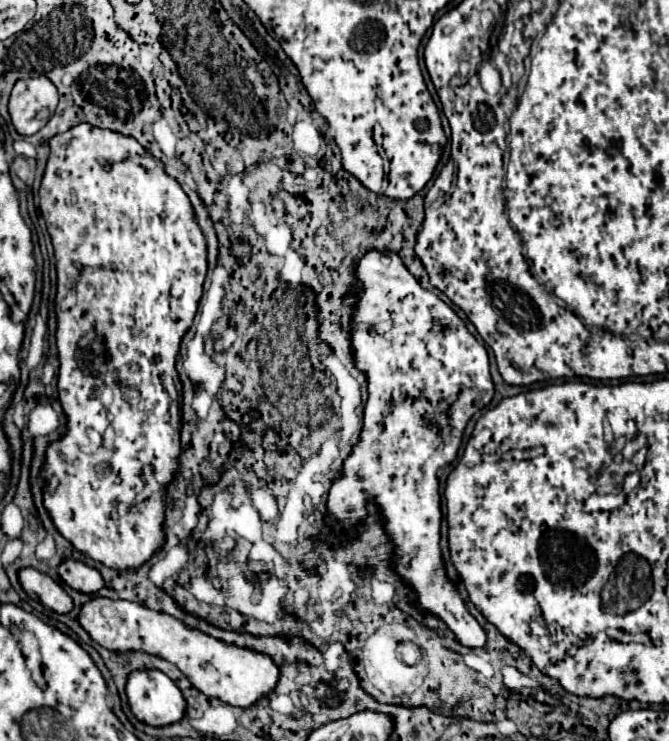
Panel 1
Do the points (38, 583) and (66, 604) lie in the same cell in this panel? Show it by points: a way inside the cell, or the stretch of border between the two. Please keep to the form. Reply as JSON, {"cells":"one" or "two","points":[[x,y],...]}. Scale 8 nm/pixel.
{"cells":"one","points":[[49,595]]}

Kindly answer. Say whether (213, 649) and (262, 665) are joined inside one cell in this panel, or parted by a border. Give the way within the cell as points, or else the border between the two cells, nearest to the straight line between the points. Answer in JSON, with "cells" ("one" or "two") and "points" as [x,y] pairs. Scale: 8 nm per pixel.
{"cells":"one","points":[[237,661]]}

